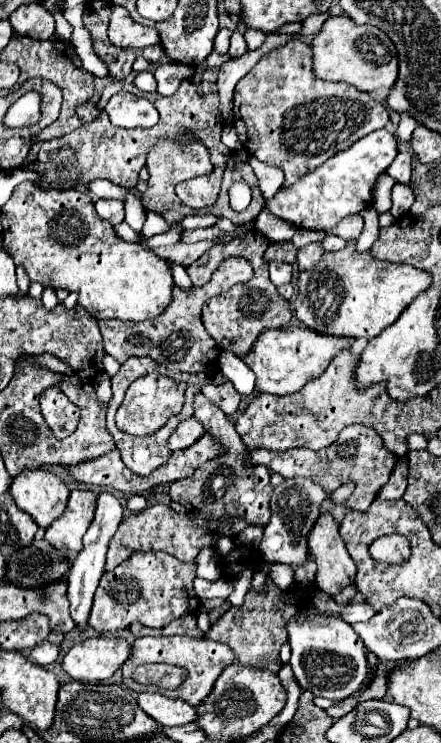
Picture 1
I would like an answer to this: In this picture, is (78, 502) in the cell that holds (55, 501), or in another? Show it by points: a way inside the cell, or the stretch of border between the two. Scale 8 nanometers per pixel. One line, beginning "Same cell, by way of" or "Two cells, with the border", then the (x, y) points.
Two cells, with the border (45, 529), (47, 529), (48, 526), (51, 526), (52, 522), (55, 522), (64, 513), (71, 492)

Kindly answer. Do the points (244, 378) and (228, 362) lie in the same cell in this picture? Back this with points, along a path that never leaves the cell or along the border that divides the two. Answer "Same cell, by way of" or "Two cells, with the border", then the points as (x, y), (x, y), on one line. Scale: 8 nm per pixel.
Same cell, by way of (239, 367)

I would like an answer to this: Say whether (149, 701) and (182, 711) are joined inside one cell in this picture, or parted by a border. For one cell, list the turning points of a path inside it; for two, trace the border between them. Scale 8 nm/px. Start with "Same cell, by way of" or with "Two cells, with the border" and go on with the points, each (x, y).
Same cell, by way of (162, 712)

